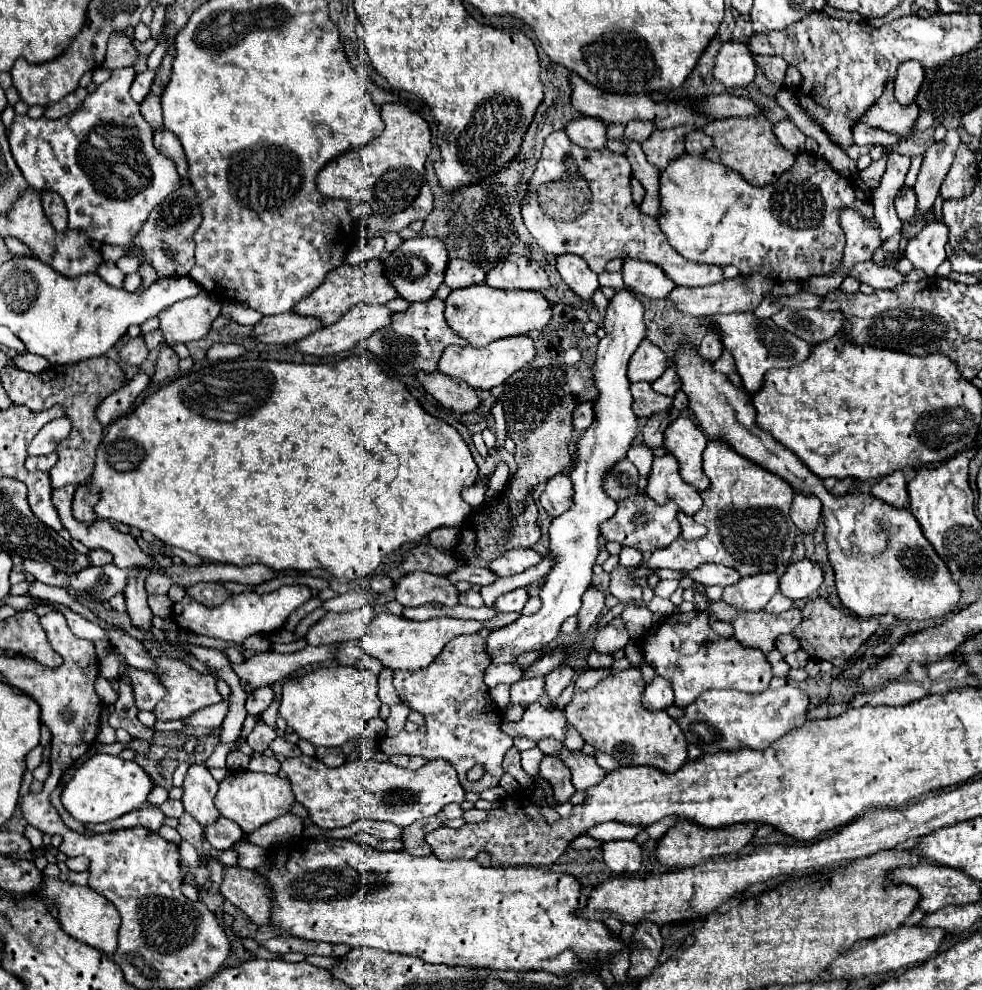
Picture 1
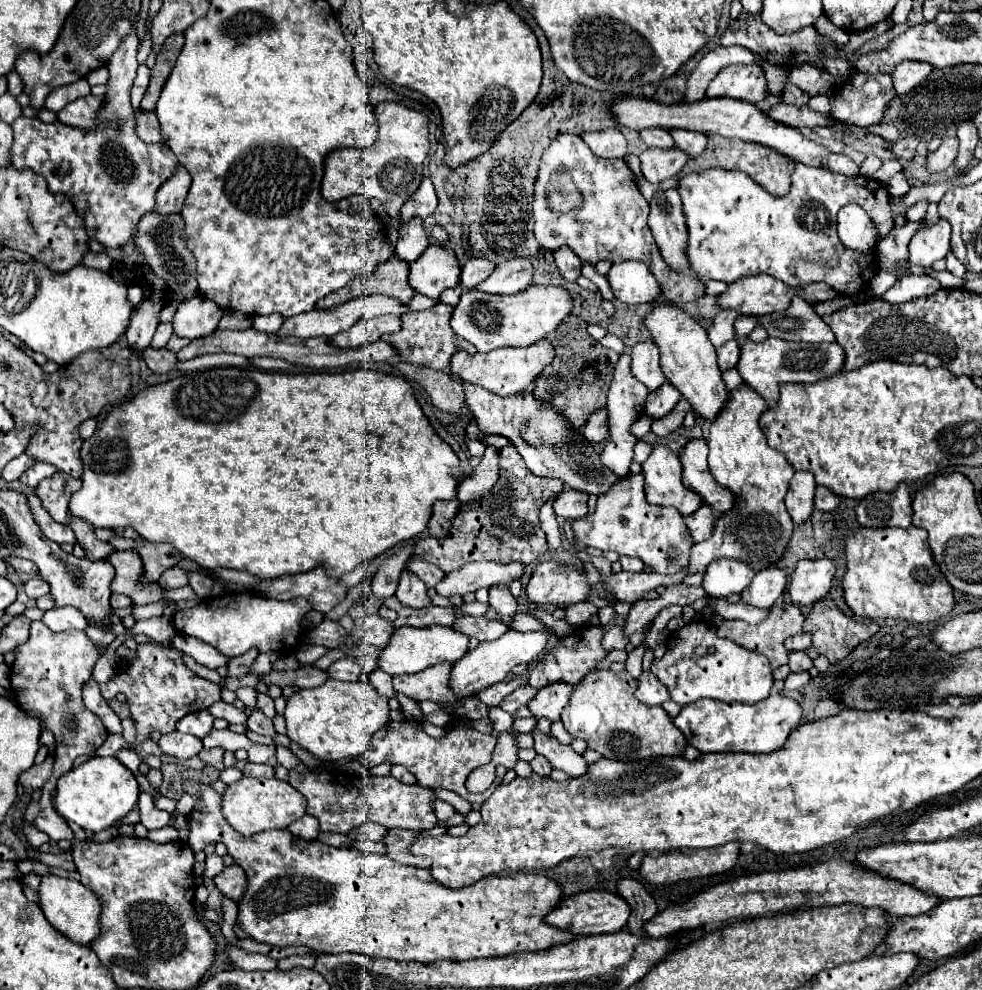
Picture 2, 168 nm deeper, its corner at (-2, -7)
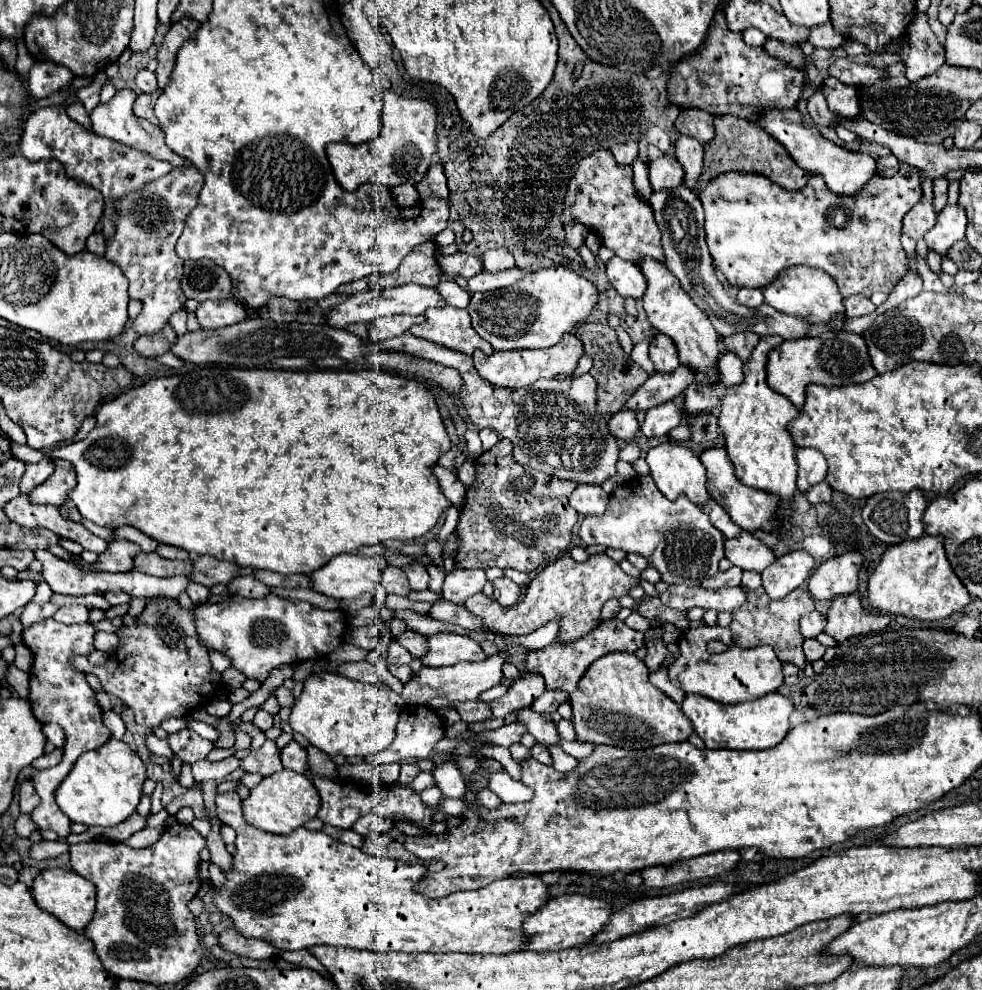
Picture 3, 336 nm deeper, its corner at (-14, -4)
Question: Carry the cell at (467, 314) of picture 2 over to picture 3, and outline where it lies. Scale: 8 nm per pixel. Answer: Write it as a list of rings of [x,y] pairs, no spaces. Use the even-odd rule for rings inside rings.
[[[556,266],[532,272],[504,290],[472,294],[468,312],[472,316],[472,328],[480,338],[490,342],[494,350],[548,348],[558,344],[566,332],[590,316],[596,298],[596,286],[590,280]]]

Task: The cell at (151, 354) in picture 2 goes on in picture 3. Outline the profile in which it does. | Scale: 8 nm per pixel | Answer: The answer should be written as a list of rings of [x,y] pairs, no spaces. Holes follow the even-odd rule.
[[[166,326],[162,332],[154,334],[154,336],[140,336],[134,344],[136,352],[140,356],[146,356],[146,358],[156,358],[156,356],[162,356],[166,352],[170,352],[170,346],[176,342],[176,332]]]

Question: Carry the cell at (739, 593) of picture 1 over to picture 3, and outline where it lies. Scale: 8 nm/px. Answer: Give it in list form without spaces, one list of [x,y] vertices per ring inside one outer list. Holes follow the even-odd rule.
[[[788,552],[774,560],[768,570],[762,572],[762,588],[774,600],[784,598],[810,576],[814,568],[814,558],[806,552]]]

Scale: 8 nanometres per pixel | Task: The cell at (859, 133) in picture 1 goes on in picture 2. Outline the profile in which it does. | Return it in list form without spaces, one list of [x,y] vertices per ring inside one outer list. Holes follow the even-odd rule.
[[[918,137],[898,139],[898,141],[892,141],[892,153],[896,153],[896,157],[912,163],[914,155],[916,155],[916,145],[918,145]]]

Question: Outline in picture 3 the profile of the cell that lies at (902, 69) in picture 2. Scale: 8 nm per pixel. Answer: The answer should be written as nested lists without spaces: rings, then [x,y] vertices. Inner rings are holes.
[[[916,12],[916,18],[908,26],[908,42],[910,54],[904,62],[906,78],[920,80],[932,72],[936,72],[944,64],[944,48],[932,34],[924,12]]]

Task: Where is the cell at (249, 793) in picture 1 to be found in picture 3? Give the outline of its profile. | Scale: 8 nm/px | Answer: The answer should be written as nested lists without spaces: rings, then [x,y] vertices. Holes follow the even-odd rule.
[[[282,770],[278,774],[262,778],[262,782],[250,790],[250,796],[242,800],[246,822],[252,824],[254,828],[260,828],[272,834],[288,834],[296,830],[304,822],[312,820],[318,808],[320,808],[320,796],[312,780],[294,770]]]

